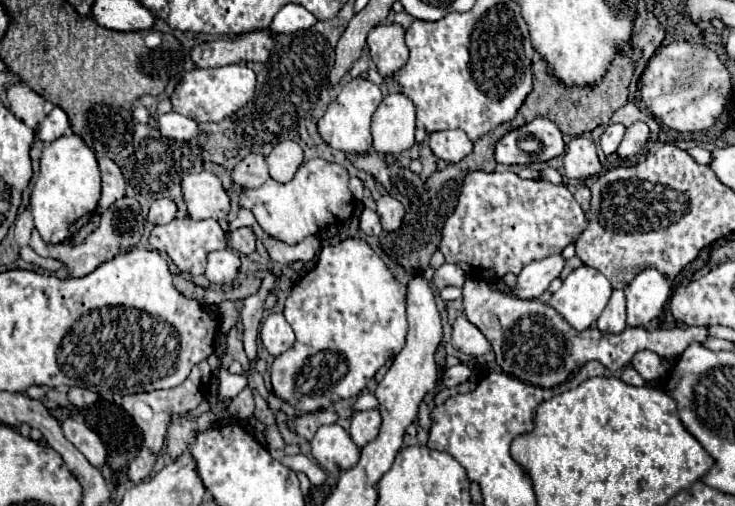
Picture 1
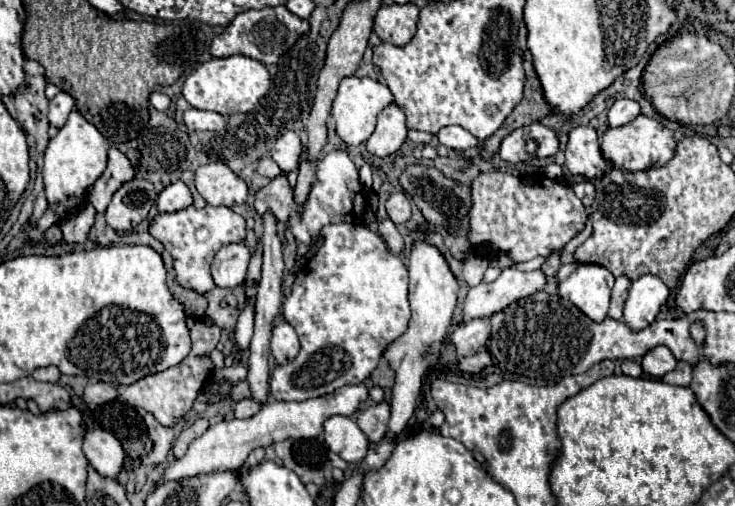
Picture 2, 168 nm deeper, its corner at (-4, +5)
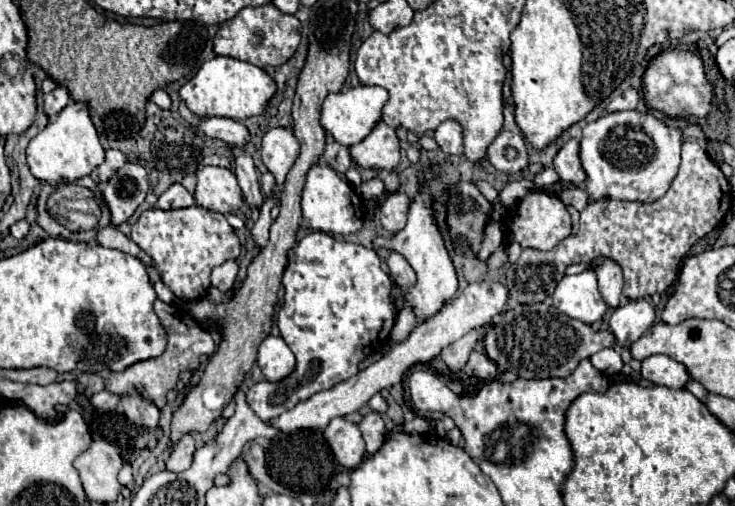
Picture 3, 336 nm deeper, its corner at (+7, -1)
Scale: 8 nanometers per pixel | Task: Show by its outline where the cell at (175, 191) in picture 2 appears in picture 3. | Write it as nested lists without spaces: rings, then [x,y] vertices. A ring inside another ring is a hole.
[[[172,184],[156,202],[156,208],[160,210],[174,210],[188,206],[194,206],[194,196],[182,184]]]

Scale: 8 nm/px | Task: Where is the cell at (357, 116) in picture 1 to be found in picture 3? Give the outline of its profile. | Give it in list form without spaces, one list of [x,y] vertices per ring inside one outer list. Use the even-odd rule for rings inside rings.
[[[358,86],[350,90],[342,90],[336,94],[328,94],[324,104],[322,104],[322,114],[320,114],[320,124],[322,128],[334,136],[334,140],[346,148],[358,144],[364,136],[370,134],[374,124],[380,120],[382,106],[388,100],[388,92],[380,86]]]

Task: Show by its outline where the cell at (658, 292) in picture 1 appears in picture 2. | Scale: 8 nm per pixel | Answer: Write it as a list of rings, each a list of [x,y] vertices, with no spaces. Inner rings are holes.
[[[651,274],[641,276],[639,280],[633,282],[629,290],[629,298],[625,302],[621,320],[633,332],[647,328],[657,318],[659,308],[665,304],[667,296],[669,296],[669,290],[657,276],[651,276]]]

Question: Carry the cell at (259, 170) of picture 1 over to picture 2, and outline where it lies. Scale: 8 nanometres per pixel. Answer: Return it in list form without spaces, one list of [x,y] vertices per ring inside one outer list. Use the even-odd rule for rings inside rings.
[[[261,158],[259,160],[259,174],[267,176],[267,178],[277,178],[281,174],[281,168],[271,158]]]

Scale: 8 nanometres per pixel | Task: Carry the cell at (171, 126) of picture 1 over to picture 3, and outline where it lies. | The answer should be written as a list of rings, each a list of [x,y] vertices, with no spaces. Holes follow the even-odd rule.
[[[202,118],[196,128],[208,138],[218,138],[236,146],[244,146],[250,140],[248,128],[232,118]]]

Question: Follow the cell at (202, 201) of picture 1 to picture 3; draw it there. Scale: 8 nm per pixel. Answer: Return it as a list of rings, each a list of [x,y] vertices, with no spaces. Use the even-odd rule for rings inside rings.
[[[204,166],[196,174],[196,204],[220,212],[232,214],[242,206],[242,192],[232,170],[218,166]]]

